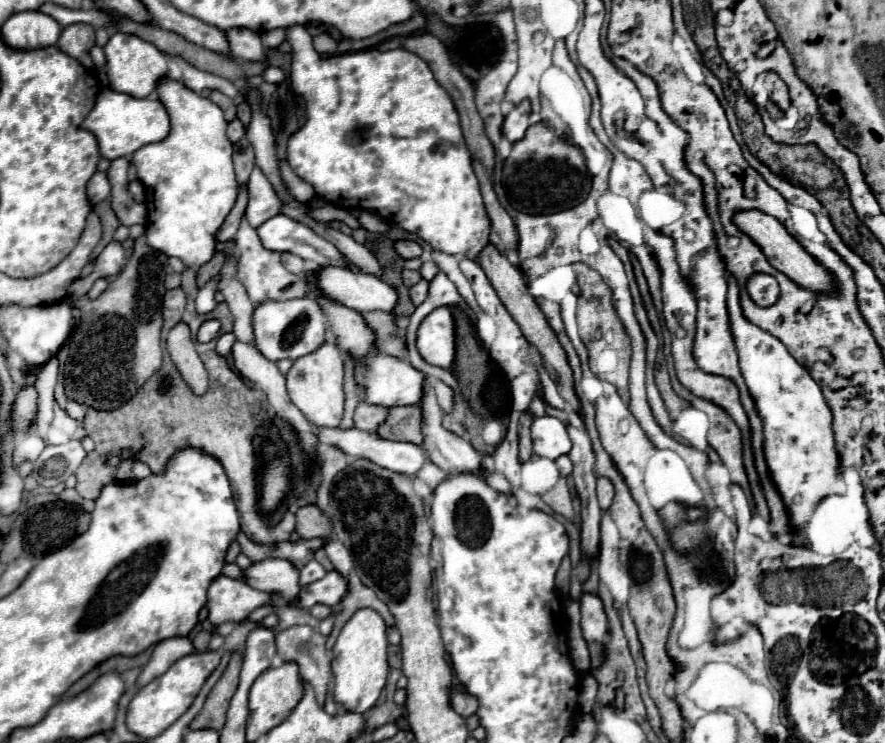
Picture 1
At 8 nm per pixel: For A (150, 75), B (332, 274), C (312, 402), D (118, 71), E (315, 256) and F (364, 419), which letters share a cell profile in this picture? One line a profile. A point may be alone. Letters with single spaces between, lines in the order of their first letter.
A D
B
C
E
F

